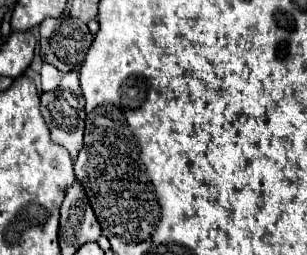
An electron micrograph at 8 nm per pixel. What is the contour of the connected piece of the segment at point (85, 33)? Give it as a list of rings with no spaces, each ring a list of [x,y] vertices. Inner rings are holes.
[[[70,16],[46,18],[40,24],[40,56],[60,72],[80,70],[92,44],[88,26]]]

